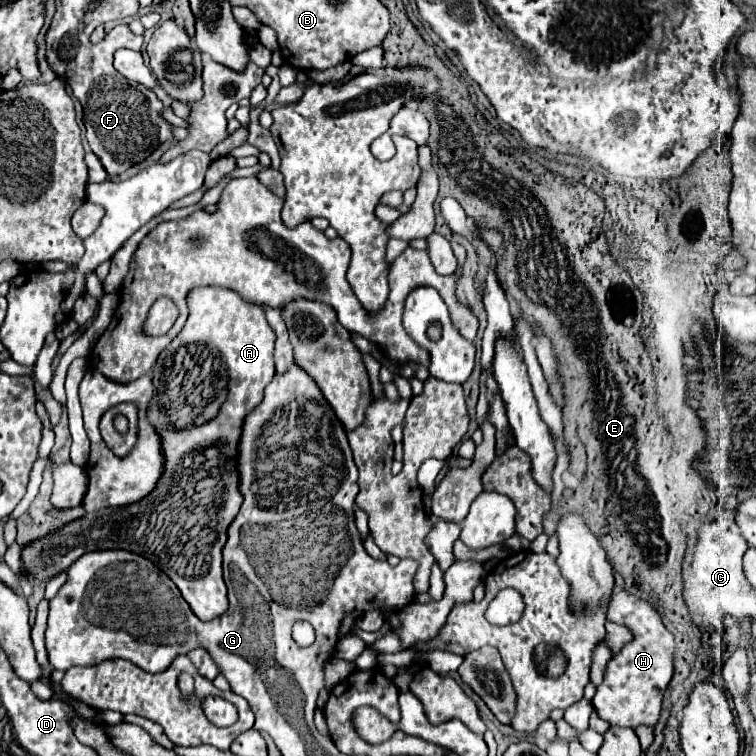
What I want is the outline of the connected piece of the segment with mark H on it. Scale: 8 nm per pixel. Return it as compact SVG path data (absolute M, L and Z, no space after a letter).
M622 594L622 600L624 604L618 604L616 596L610 606L610 618L626 626L634 638L608 662L604 682L598 686L592 704L598 710L598 716L610 724L630 728L654 726L660 718L664 690L672 678L672 656L676 652L674 636L664 628L658 612L646 600L628 594Z

